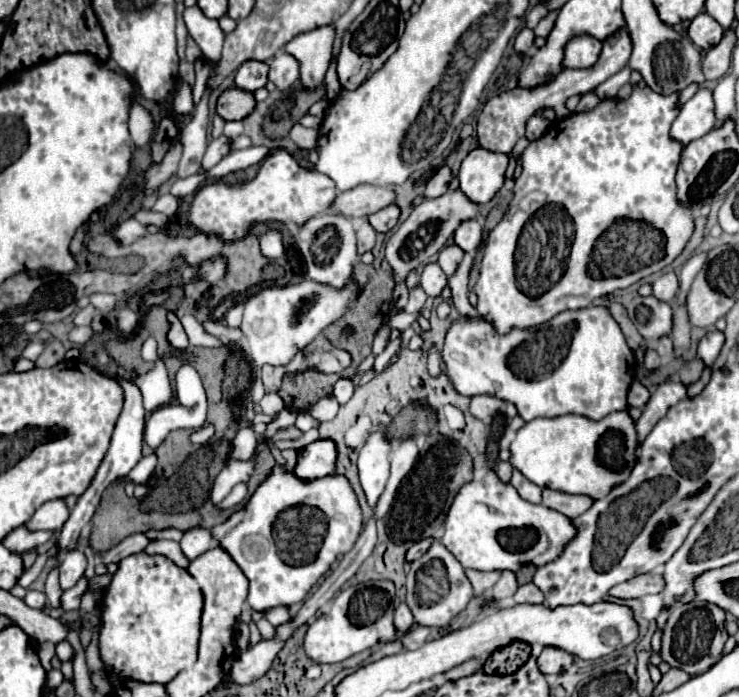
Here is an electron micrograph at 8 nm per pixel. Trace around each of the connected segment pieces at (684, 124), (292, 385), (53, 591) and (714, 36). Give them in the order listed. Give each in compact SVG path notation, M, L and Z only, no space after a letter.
M703 87L681 107L671 127L671 137L687 145L693 139L703 137L711 129L713 129L713 91Z
M317 371L291 373L283 379L279 397L285 401L285 407L289 411L309 409L321 397L329 395L329 389L339 379L341 379L341 375L327 375L327 373L317 373Z
M53 569L47 577L47 583L45 583L45 595L49 599L49 605L53 609L59 609L61 607L61 595L63 595L63 589L59 587L59 571Z
M699 13L689 25L689 39L697 47L709 51L723 39L723 27L717 25L717 21L713 21L707 13Z

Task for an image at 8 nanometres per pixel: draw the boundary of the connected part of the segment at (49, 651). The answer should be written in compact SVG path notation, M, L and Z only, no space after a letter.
M45 642L41 643L37 654L43 668L48 672L52 669L51 659L55 656L55 646L53 643Z

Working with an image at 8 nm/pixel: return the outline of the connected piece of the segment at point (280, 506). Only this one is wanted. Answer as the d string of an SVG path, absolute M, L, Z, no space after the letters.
M275 465L247 507L211 529L211 537L225 549L249 579L247 603L253 611L301 603L319 577L329 571L337 555L347 553L363 529L357 497L343 475L301 481Z

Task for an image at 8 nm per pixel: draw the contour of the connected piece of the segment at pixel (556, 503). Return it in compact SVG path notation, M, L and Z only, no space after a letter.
M543 489L543 505L563 513L569 519L587 511L591 507L591 503L593 503L593 499L587 495L569 495L569 493L553 491L553 489Z

